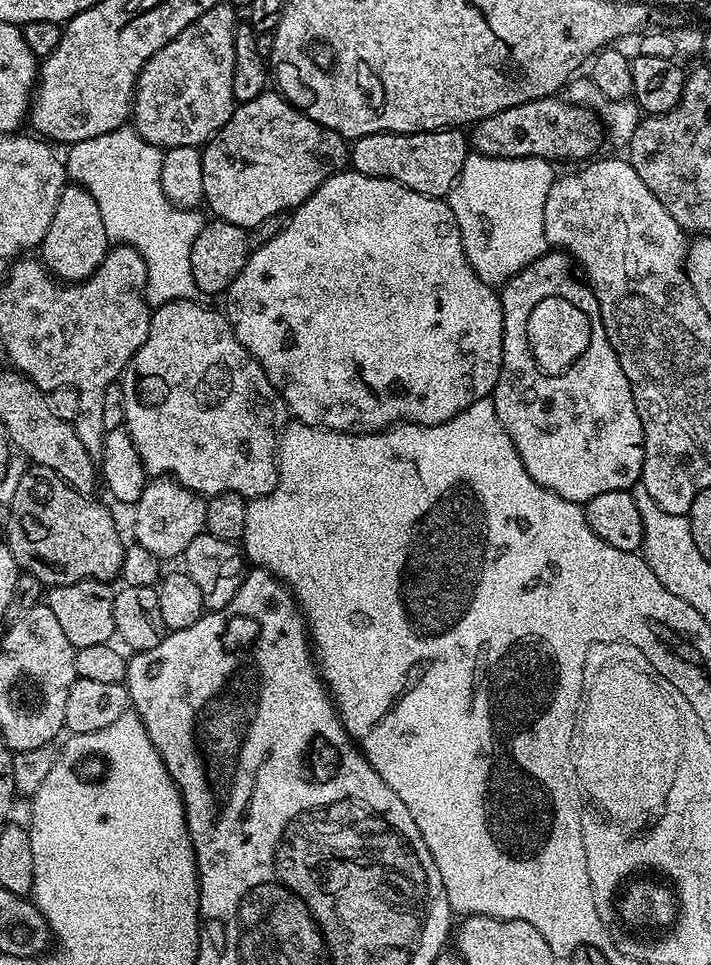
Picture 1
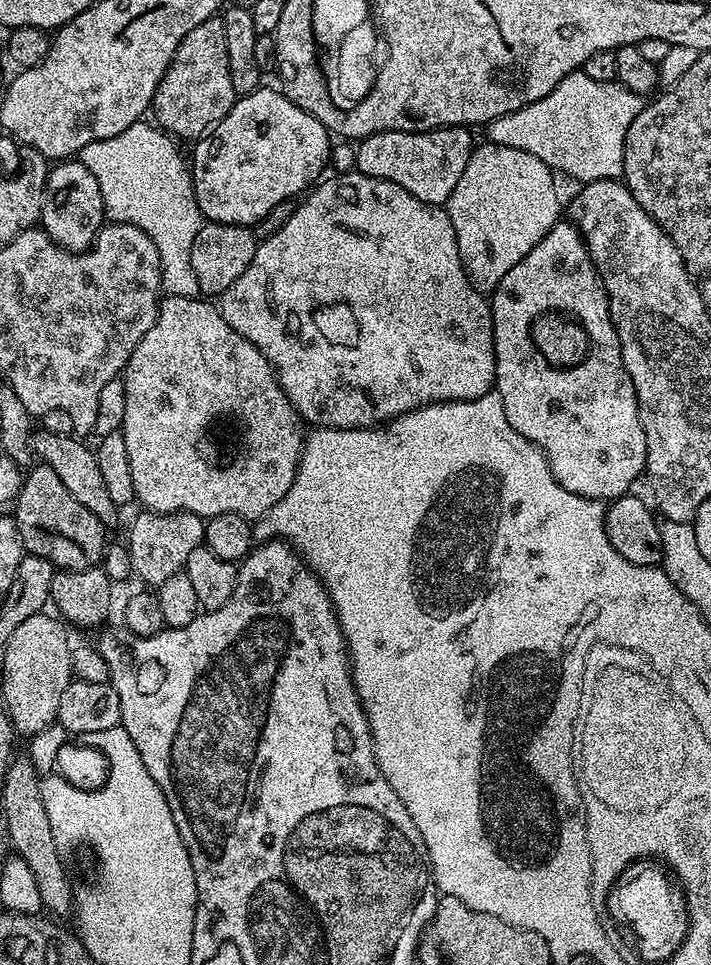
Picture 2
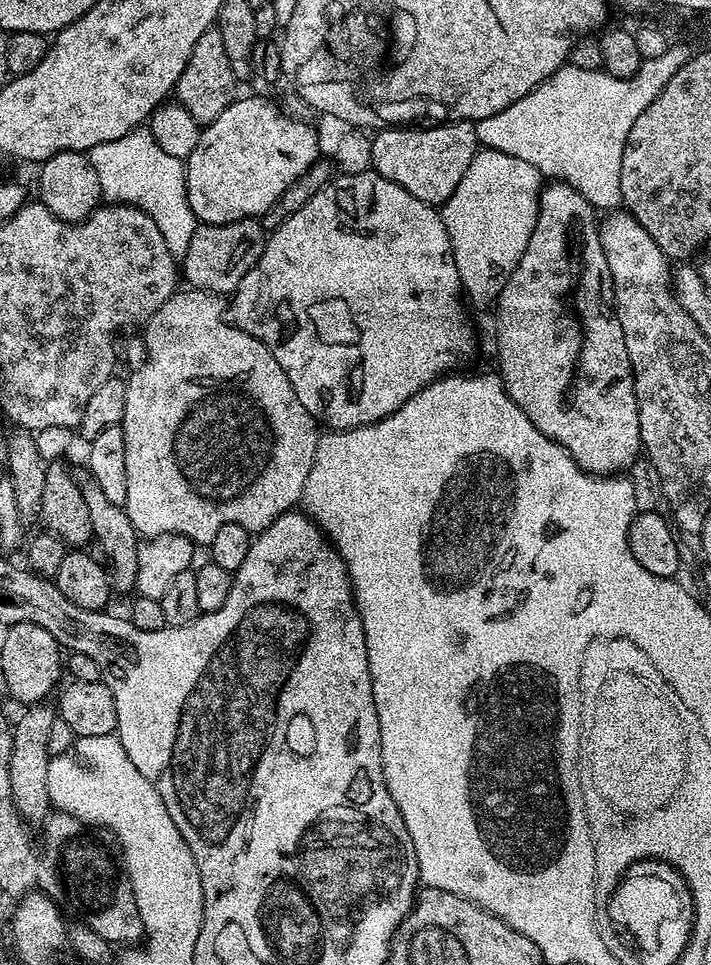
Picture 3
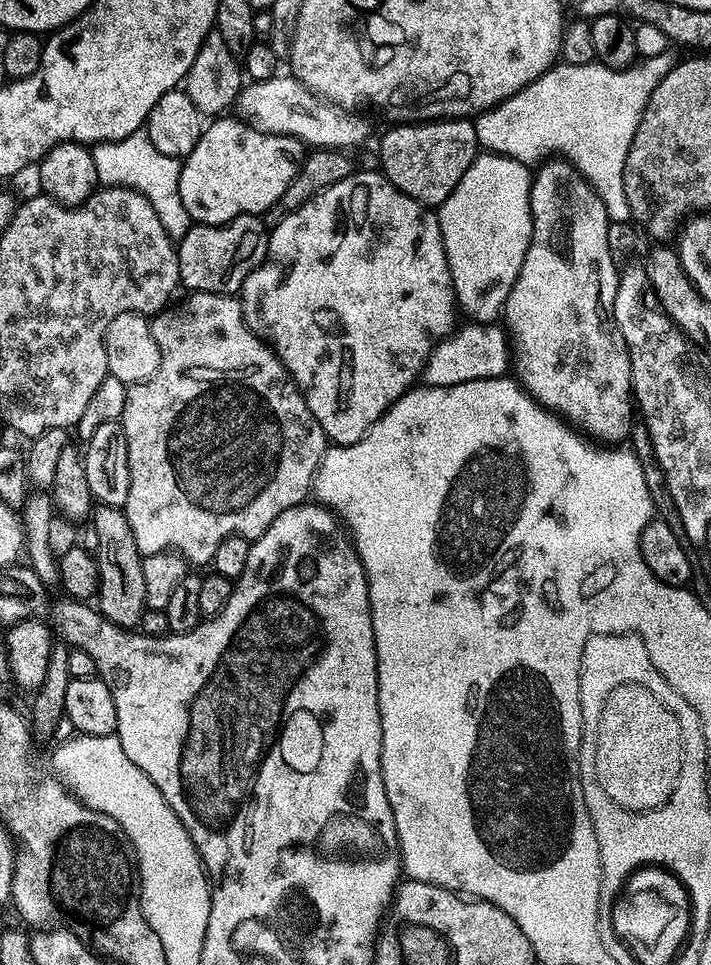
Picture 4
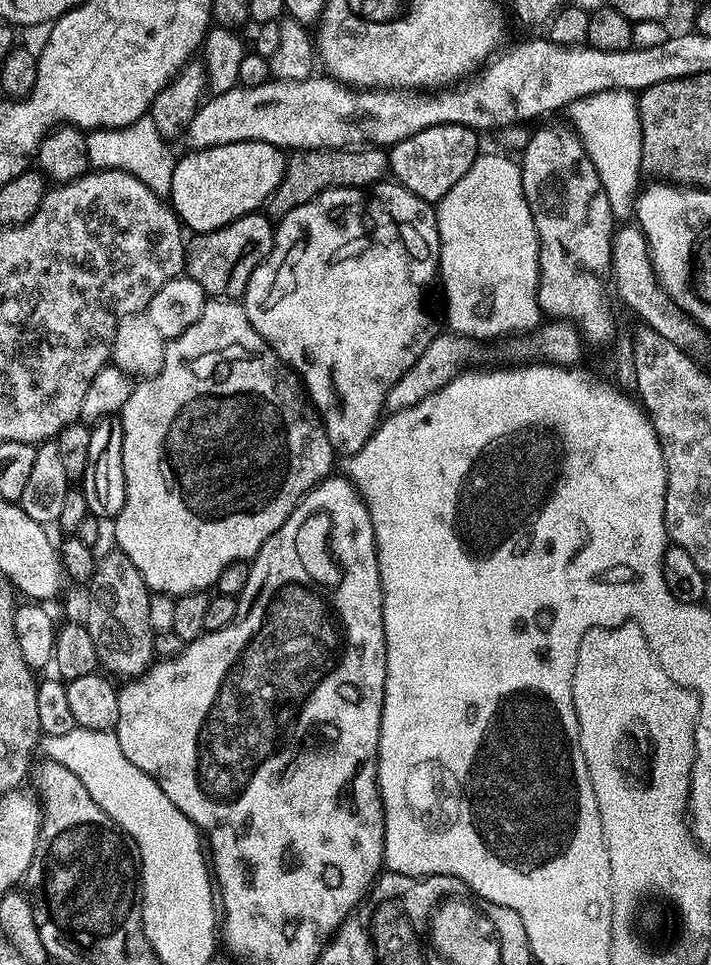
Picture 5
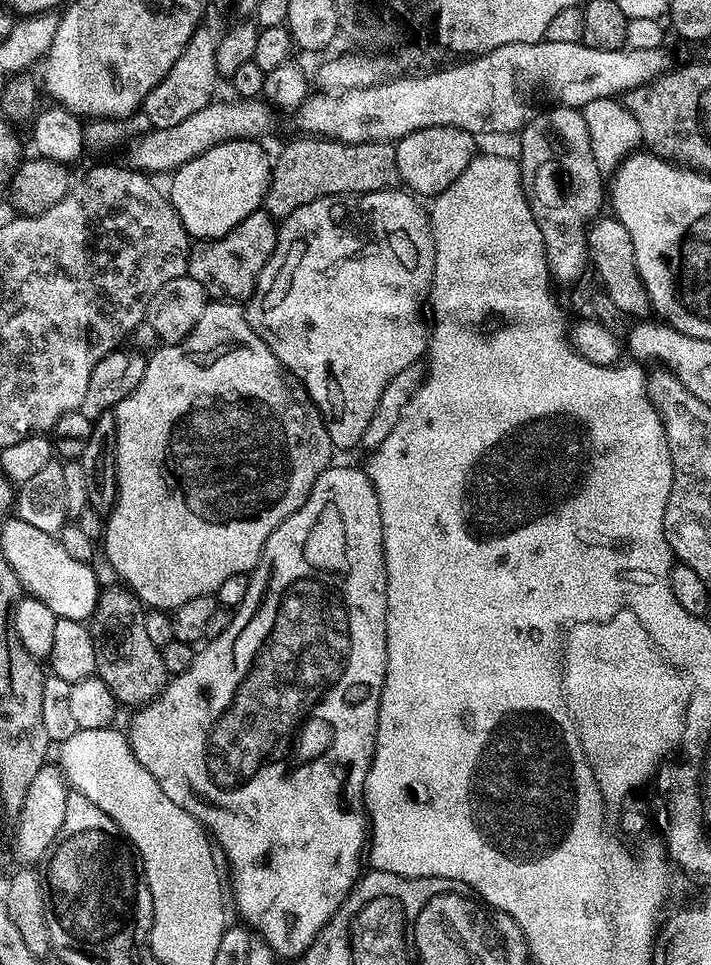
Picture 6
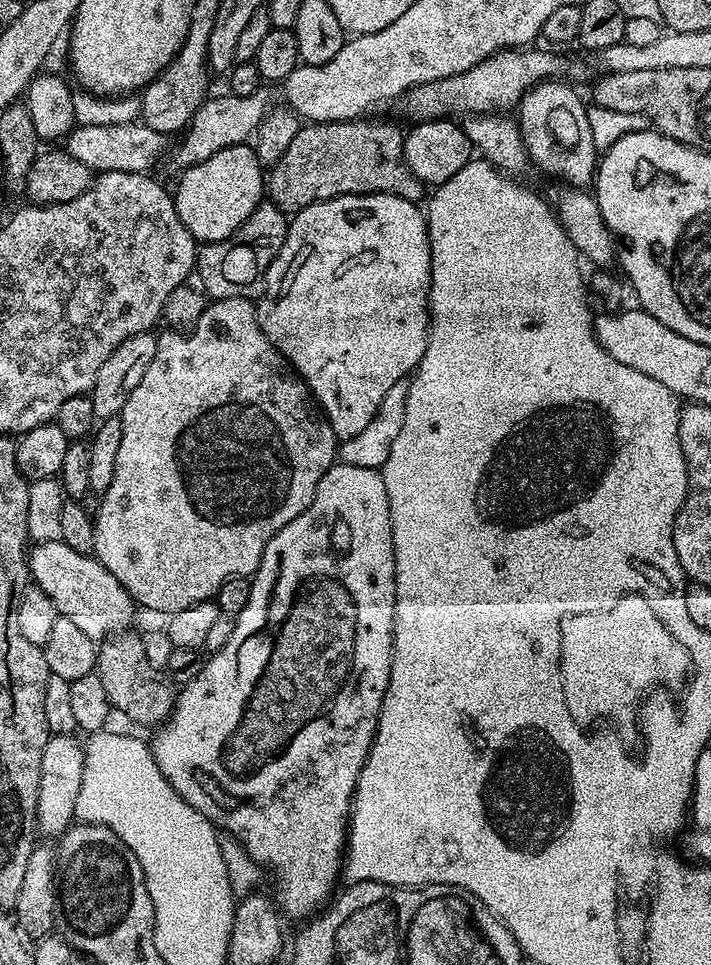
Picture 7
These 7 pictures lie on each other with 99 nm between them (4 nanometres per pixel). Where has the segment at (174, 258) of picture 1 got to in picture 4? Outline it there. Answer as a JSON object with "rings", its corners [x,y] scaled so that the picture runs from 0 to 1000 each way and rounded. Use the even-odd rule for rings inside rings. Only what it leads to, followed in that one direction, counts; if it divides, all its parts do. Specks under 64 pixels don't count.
{"rings":[[[198,135],[170,145],[148,145],[145,149],[128,150],[132,164],[132,176],[138,176],[141,191],[166,195],[187,195],[197,199],[217,213],[217,222],[222,222],[222,230],[236,239],[243,250],[257,247],[273,229],[256,213],[253,200],[253,166],[225,159],[211,147],[207,136]]]}

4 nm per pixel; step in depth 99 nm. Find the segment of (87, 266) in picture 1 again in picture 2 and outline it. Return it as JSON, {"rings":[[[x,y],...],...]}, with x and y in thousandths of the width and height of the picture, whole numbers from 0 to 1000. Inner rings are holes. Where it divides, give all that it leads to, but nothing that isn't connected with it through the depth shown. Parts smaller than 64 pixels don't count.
{"rings":[[[97,164],[75,169],[68,176],[62,208],[53,229],[62,241],[83,257],[91,257],[94,261],[120,261],[135,250],[135,245],[148,231],[143,196],[138,194],[132,180],[121,176],[121,172],[111,164]]]}

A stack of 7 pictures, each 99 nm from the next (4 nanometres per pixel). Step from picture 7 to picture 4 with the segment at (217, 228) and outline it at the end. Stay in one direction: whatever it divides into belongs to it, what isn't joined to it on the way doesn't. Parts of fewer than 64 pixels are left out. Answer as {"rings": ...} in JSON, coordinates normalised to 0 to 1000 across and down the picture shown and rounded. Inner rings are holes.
{"rings":[[[304,122],[288,132],[278,143],[278,151],[257,163],[253,171],[253,200],[256,213],[277,232],[316,232],[336,224],[366,224],[388,212],[402,201],[402,193],[414,189],[428,170],[430,150],[412,141],[392,141],[366,137],[335,122]]]}

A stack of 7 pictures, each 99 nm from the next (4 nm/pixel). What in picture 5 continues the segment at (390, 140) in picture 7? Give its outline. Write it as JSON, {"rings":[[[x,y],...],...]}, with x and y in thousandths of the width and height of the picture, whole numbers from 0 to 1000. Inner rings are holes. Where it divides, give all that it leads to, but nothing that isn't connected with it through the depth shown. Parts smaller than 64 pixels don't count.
{"rings":[[[534,151],[430,153],[412,156],[399,171],[397,189],[384,197],[383,204],[376,209],[376,223],[392,226],[408,222],[408,218],[436,209],[449,199],[461,195],[516,195],[533,191],[547,178],[544,156]]]}

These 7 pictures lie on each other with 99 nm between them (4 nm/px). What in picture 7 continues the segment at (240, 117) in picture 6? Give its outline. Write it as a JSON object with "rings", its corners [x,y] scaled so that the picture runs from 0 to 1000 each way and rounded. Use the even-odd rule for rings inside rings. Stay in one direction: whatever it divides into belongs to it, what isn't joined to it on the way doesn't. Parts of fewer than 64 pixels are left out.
{"rings":[[[200,126],[156,128],[155,131],[108,131],[96,138],[87,153],[111,168],[124,172],[132,180],[143,178],[200,178],[219,170],[231,158],[232,138],[211,135]]]}

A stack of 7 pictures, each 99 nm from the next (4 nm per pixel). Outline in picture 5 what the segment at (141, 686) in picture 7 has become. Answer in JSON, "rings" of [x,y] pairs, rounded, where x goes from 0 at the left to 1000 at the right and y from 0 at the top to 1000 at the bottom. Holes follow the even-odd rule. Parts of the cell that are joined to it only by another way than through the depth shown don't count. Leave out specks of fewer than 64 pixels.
{"rings":[[[156,571],[136,579],[135,590],[127,604],[122,606],[121,612],[129,617],[129,623],[124,626],[121,646],[127,653],[127,661],[132,661],[132,669],[141,679],[141,692],[159,702],[186,703],[201,696],[217,684],[217,679],[214,680],[217,654],[211,647],[212,617],[208,604],[200,599],[194,587],[188,587],[188,582],[183,582],[183,578],[177,578],[174,572]]]}

